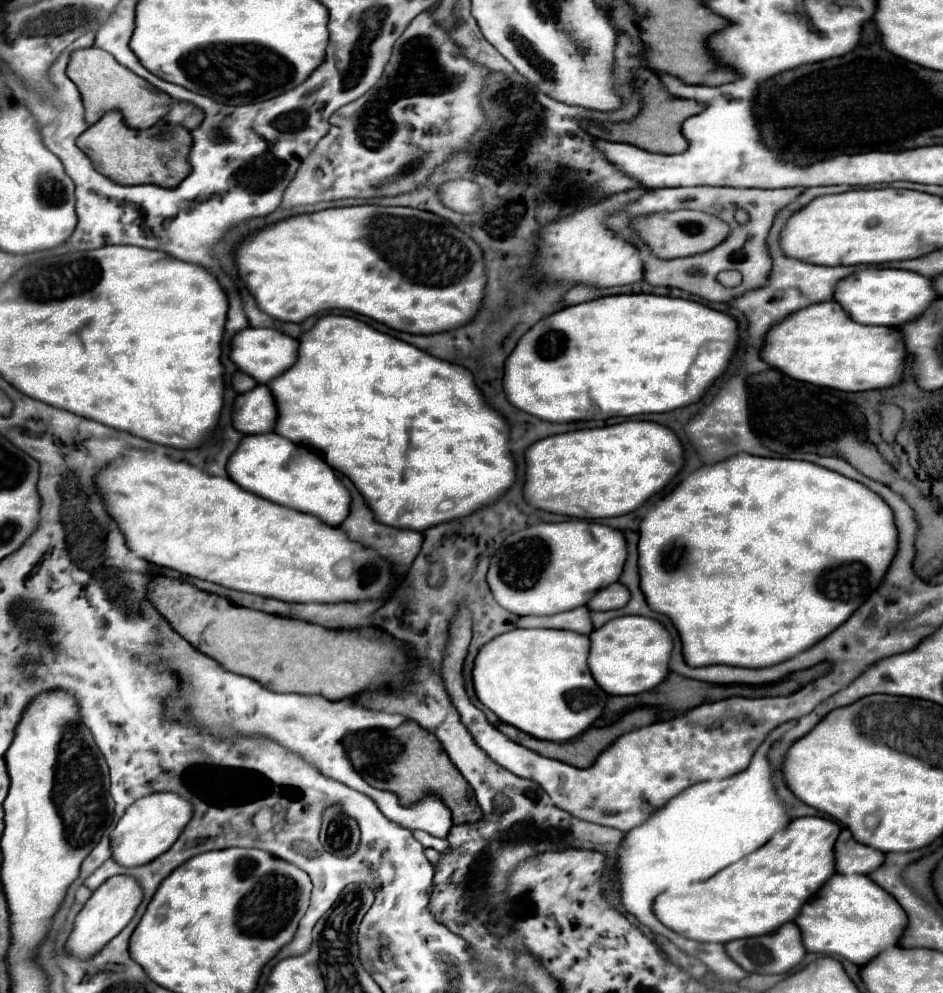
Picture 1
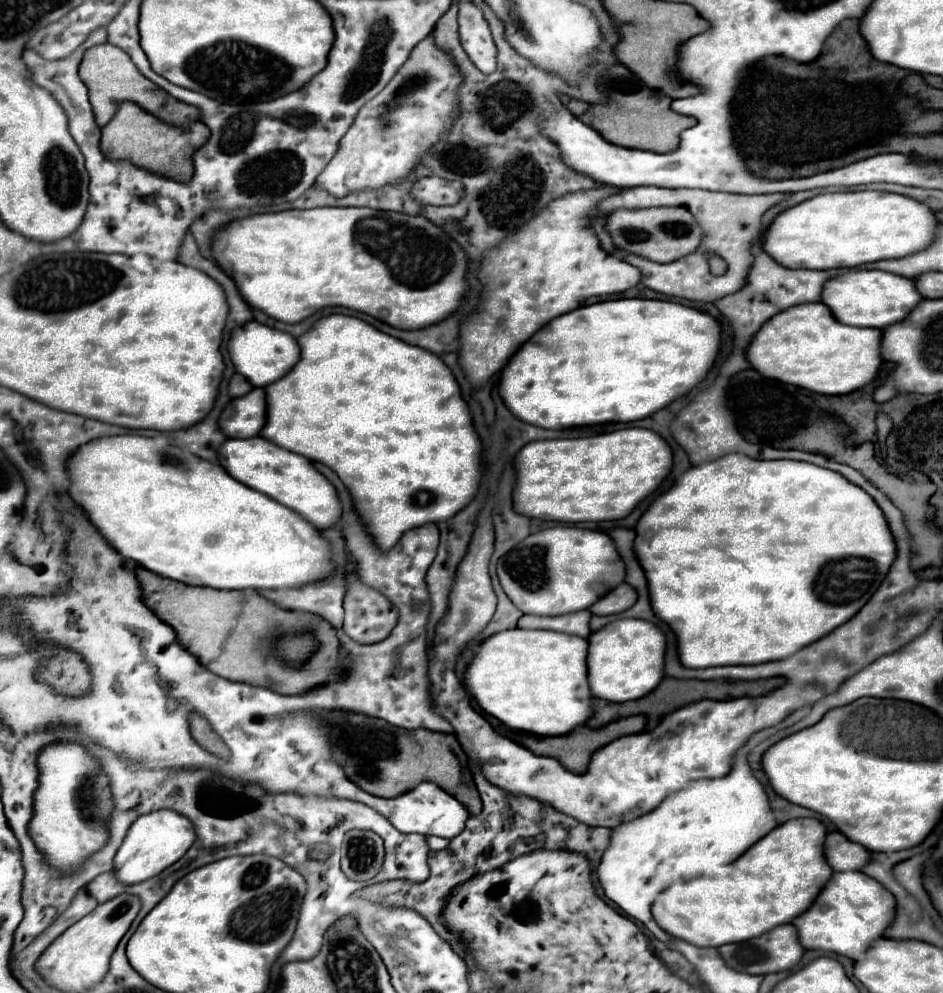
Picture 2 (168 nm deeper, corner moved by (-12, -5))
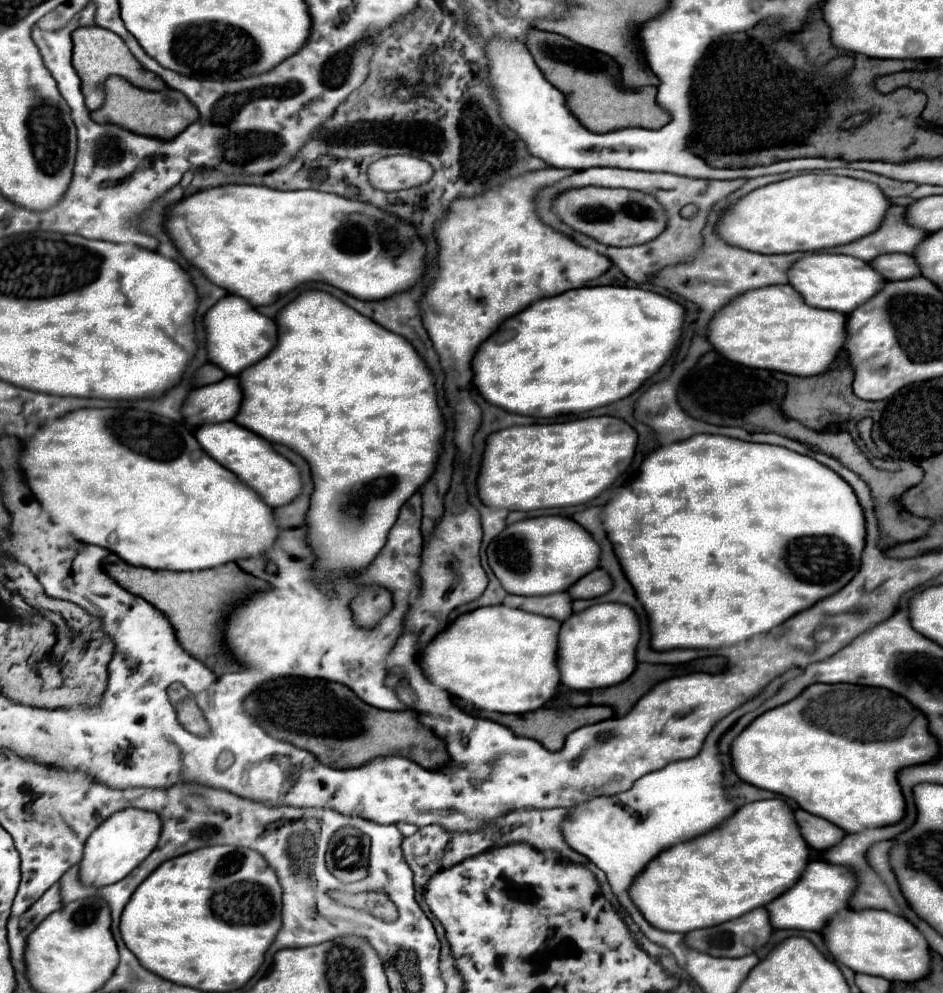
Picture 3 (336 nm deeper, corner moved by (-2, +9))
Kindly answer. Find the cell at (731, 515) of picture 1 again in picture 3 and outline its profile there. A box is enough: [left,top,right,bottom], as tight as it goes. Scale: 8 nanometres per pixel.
[604,434,866,650]

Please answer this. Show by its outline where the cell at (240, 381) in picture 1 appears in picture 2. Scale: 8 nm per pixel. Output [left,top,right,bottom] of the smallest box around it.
[228,374,252,398]

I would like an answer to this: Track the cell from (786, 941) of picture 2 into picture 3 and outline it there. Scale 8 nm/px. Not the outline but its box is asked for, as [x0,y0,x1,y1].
[686,908,772,958]

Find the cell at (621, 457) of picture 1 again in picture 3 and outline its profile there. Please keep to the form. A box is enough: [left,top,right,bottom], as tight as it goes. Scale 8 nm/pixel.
[478,416,638,510]

